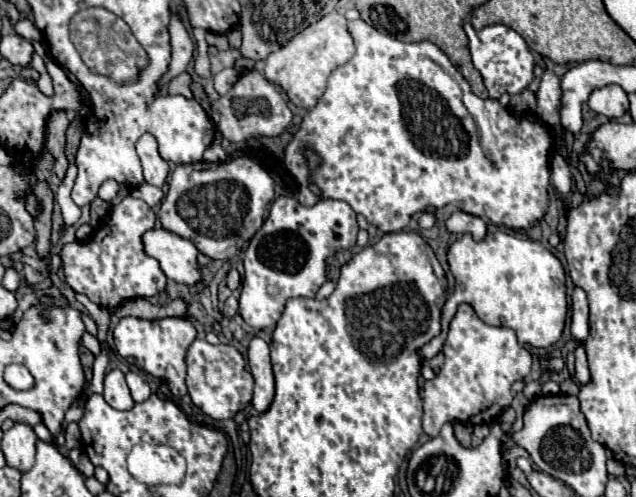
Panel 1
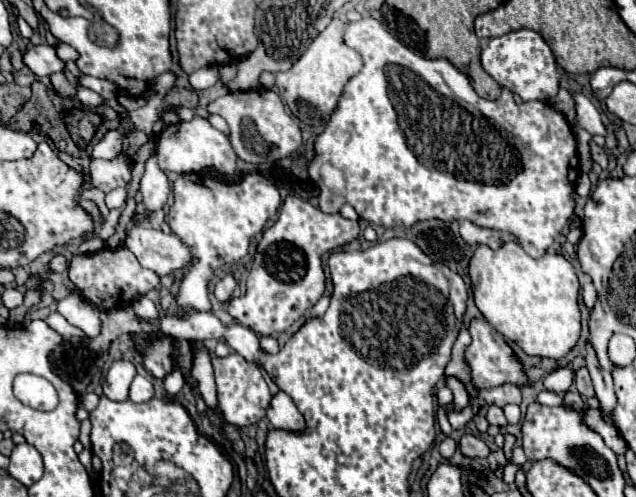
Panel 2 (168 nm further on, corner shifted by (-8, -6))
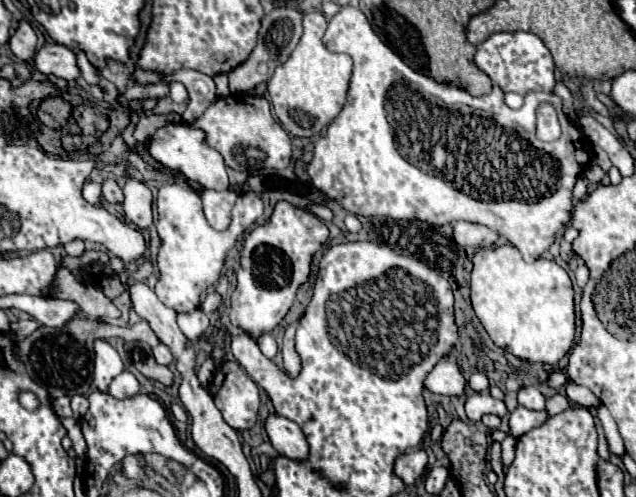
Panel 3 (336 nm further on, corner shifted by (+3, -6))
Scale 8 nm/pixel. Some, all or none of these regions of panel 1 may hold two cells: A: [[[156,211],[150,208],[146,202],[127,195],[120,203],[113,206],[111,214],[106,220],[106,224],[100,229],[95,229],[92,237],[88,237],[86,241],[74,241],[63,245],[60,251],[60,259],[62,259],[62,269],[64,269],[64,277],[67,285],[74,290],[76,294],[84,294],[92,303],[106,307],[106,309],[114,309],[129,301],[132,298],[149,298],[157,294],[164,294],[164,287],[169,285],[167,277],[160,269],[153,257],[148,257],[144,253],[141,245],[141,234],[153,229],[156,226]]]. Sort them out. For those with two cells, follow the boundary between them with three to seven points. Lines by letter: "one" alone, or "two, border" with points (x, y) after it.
A: one

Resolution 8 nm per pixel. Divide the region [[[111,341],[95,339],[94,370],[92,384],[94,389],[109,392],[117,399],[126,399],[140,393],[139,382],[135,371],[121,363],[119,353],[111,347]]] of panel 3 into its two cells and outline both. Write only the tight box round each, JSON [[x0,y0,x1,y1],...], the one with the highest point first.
[[92,339,126,392],[107,368,140,399]]

